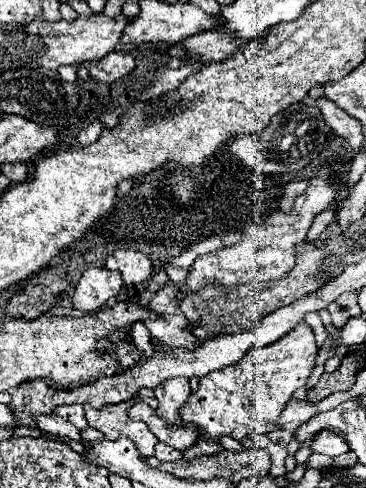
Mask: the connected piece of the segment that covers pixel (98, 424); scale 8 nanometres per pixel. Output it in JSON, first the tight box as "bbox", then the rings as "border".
{"bbox":[85,400,157,456],"border":[[[133,400],[129,402],[119,402],[119,404],[111,404],[107,408],[101,408],[101,410],[95,410],[91,406],[85,406],[85,416],[87,416],[87,422],[89,426],[97,428],[99,432],[105,434],[105,438],[109,440],[115,440],[119,438],[121,434],[123,436],[129,436],[137,446],[139,446],[139,452],[143,456],[153,456],[155,454],[155,444],[157,444],[157,438],[149,432],[147,424],[139,422],[139,420],[131,420],[127,410],[133,406]]]}

